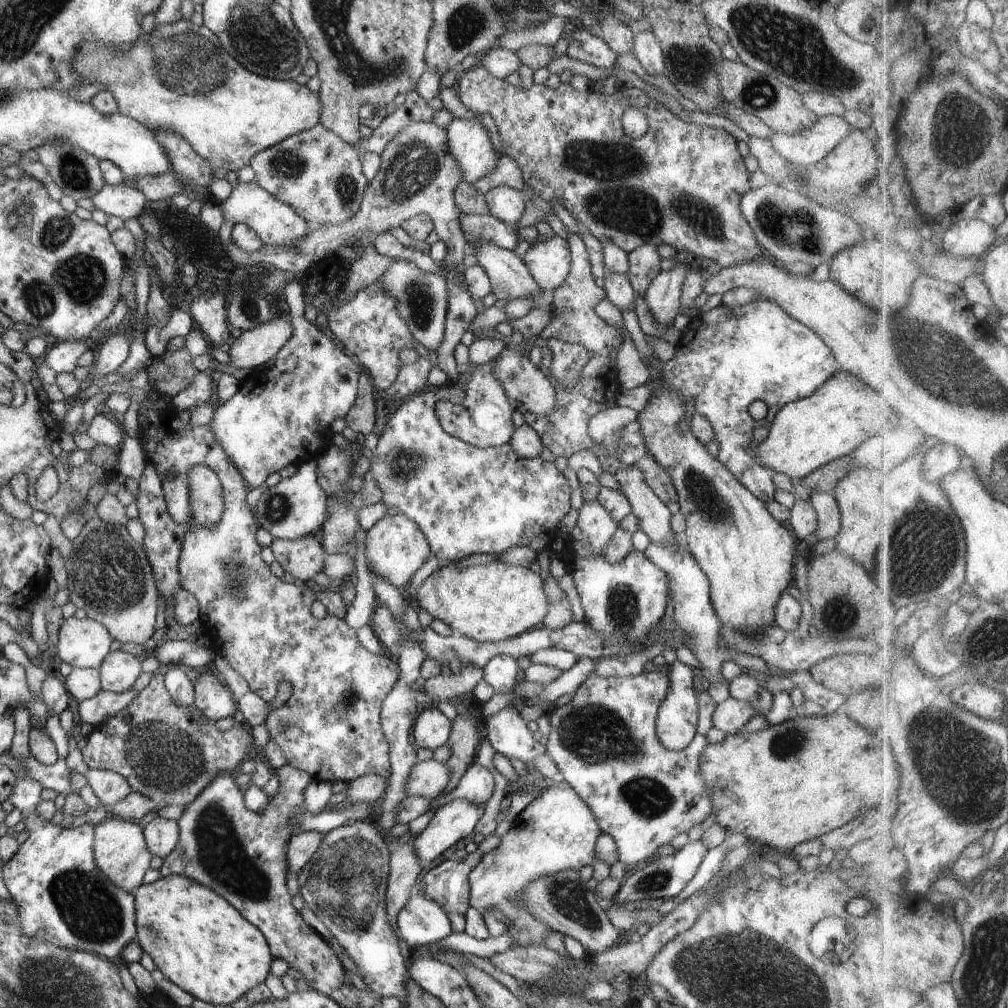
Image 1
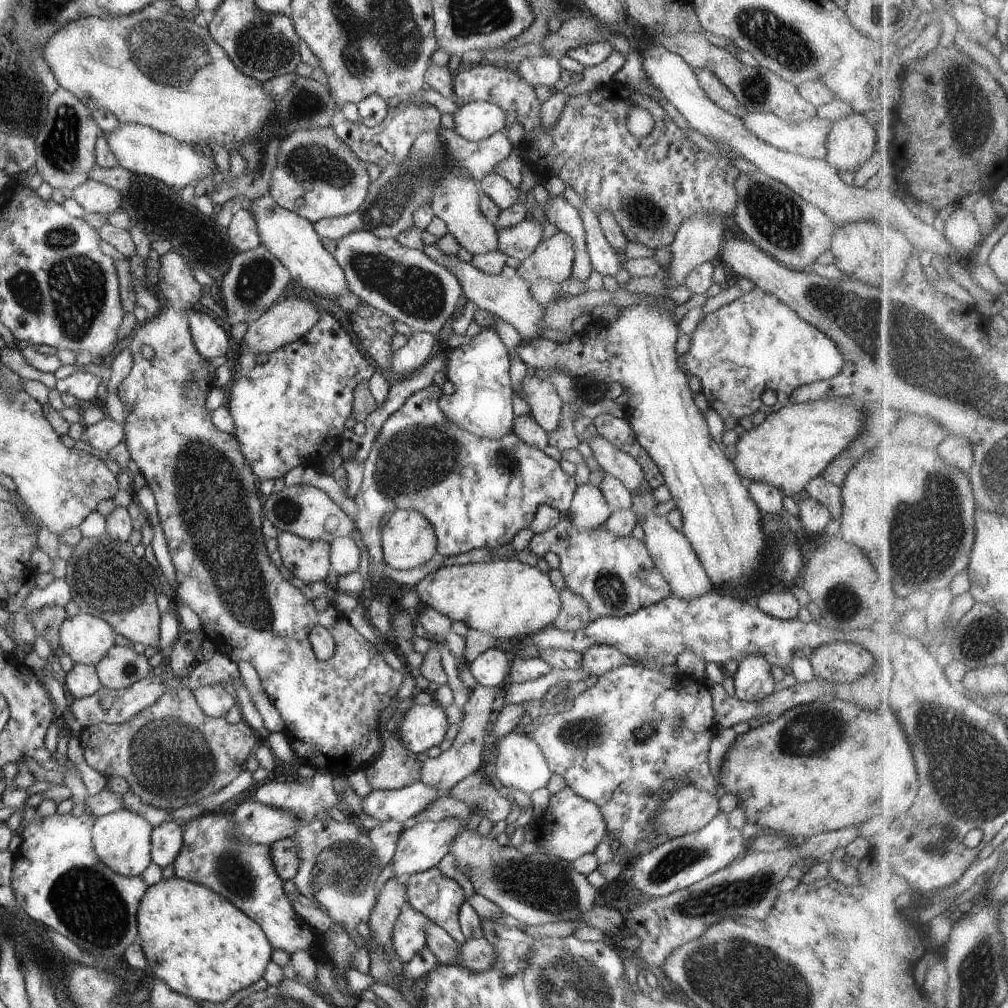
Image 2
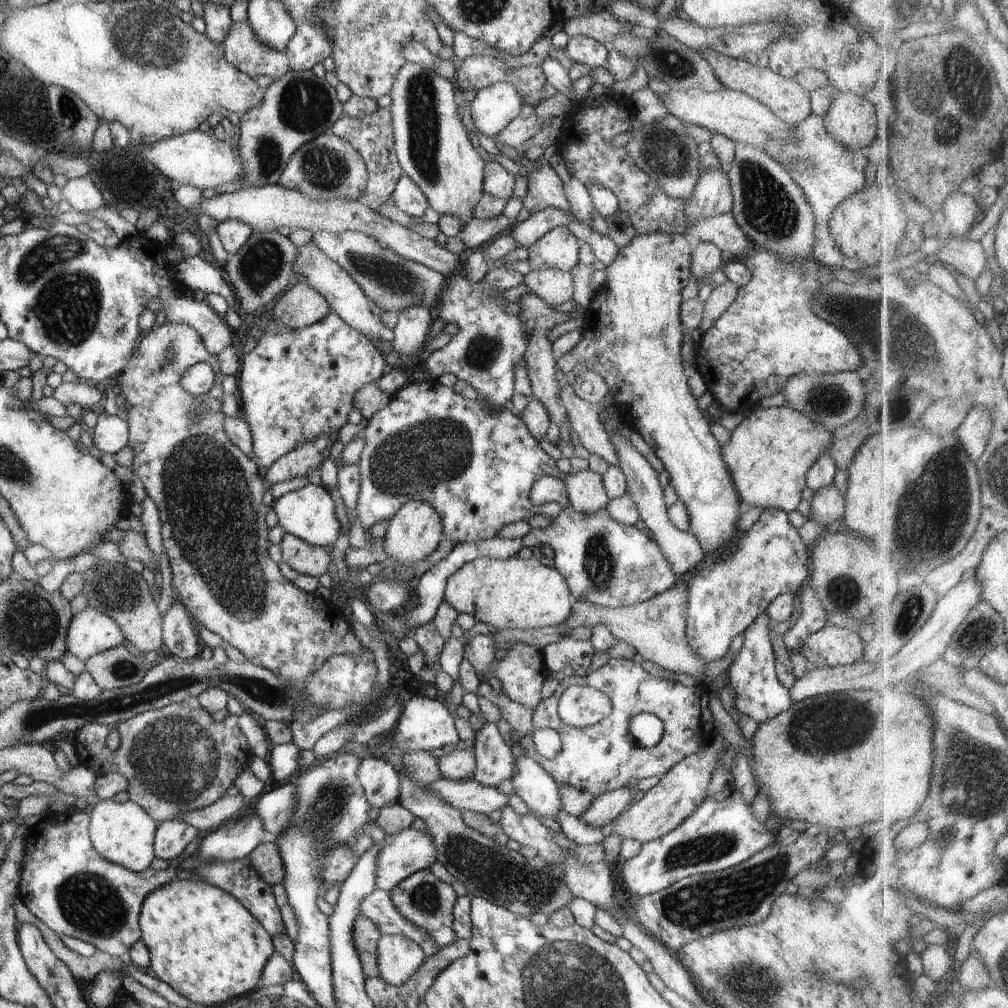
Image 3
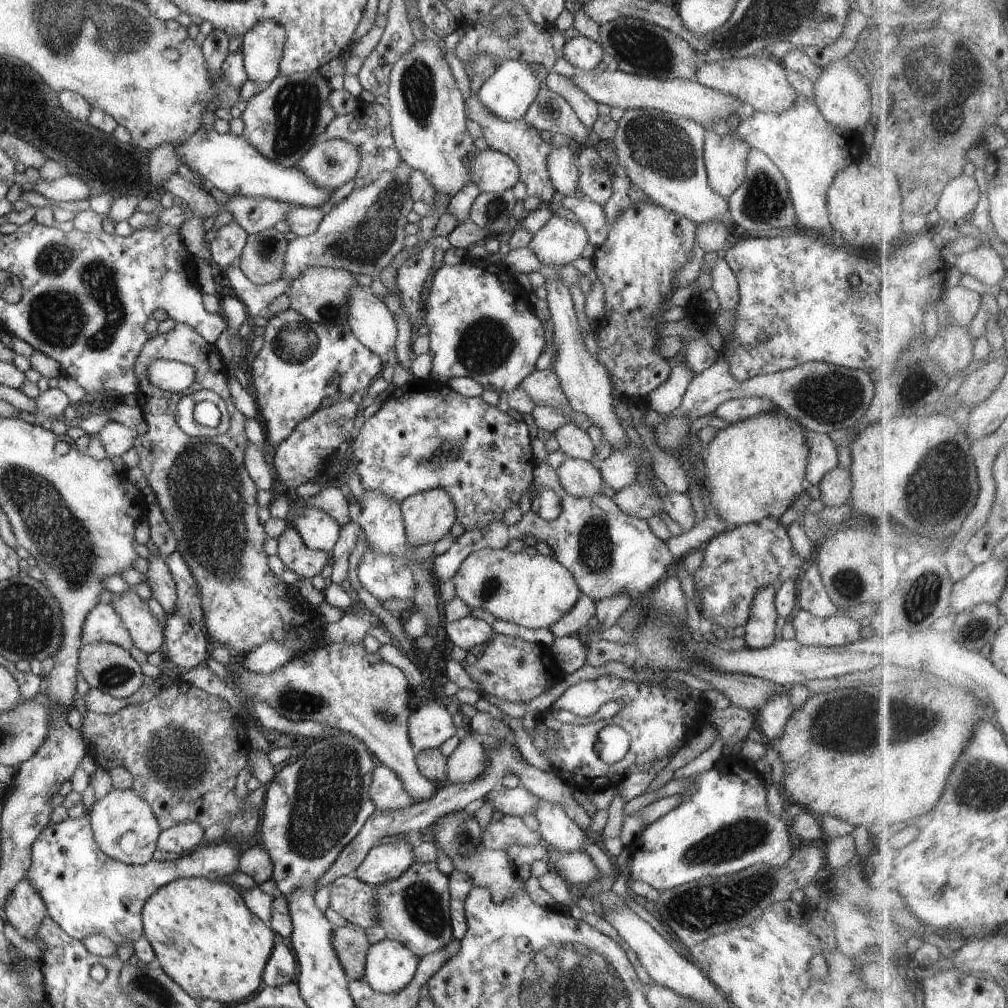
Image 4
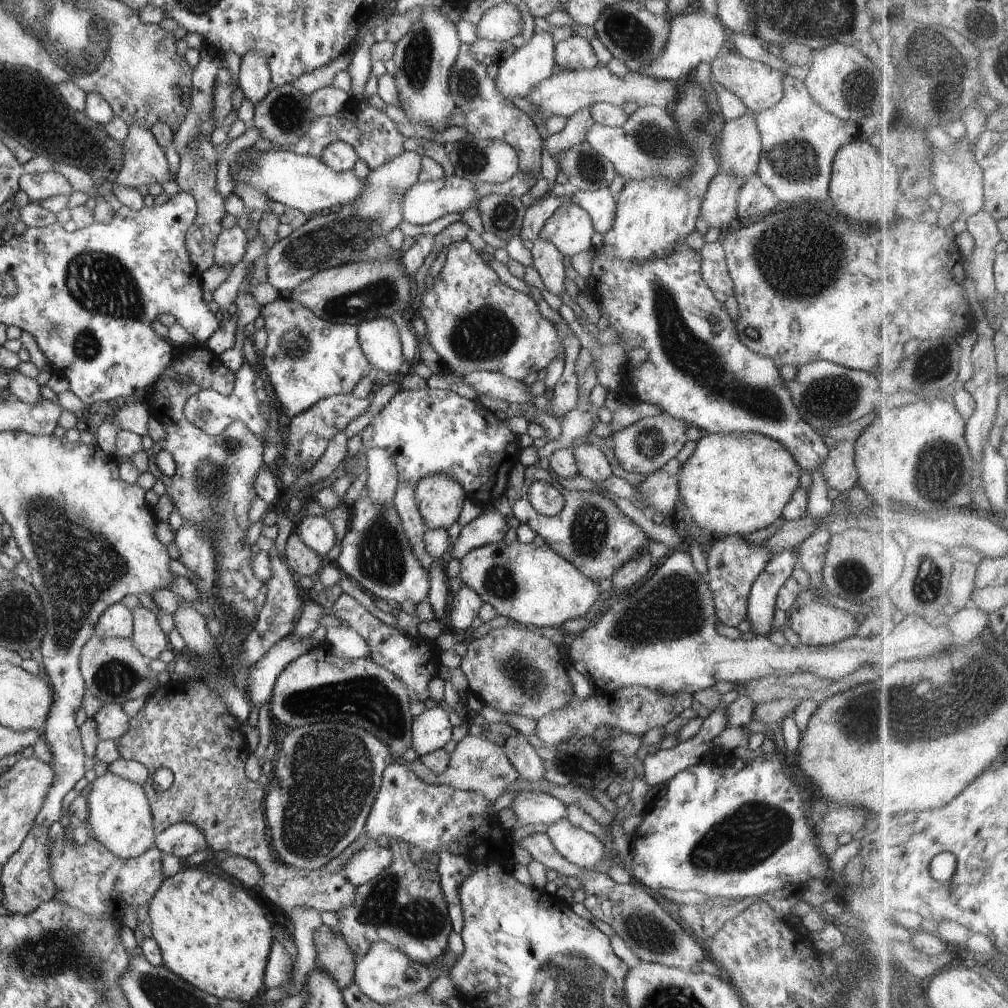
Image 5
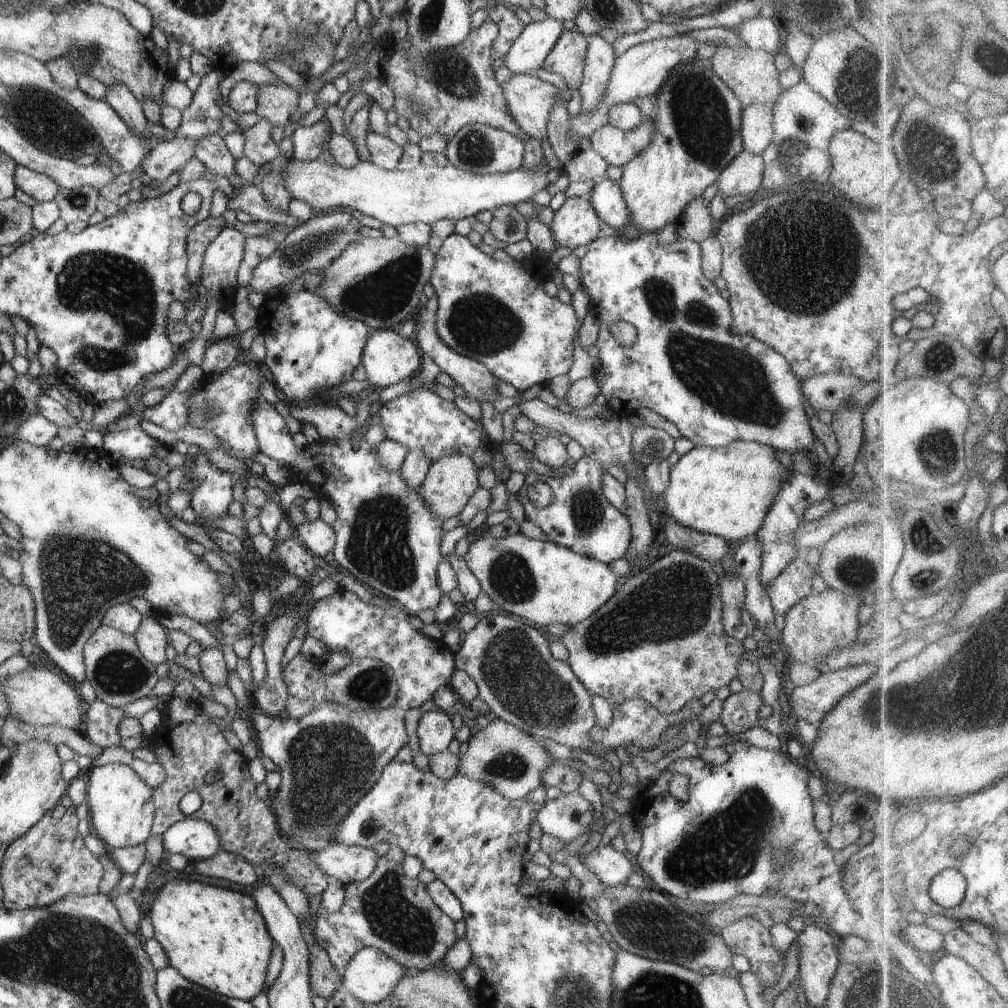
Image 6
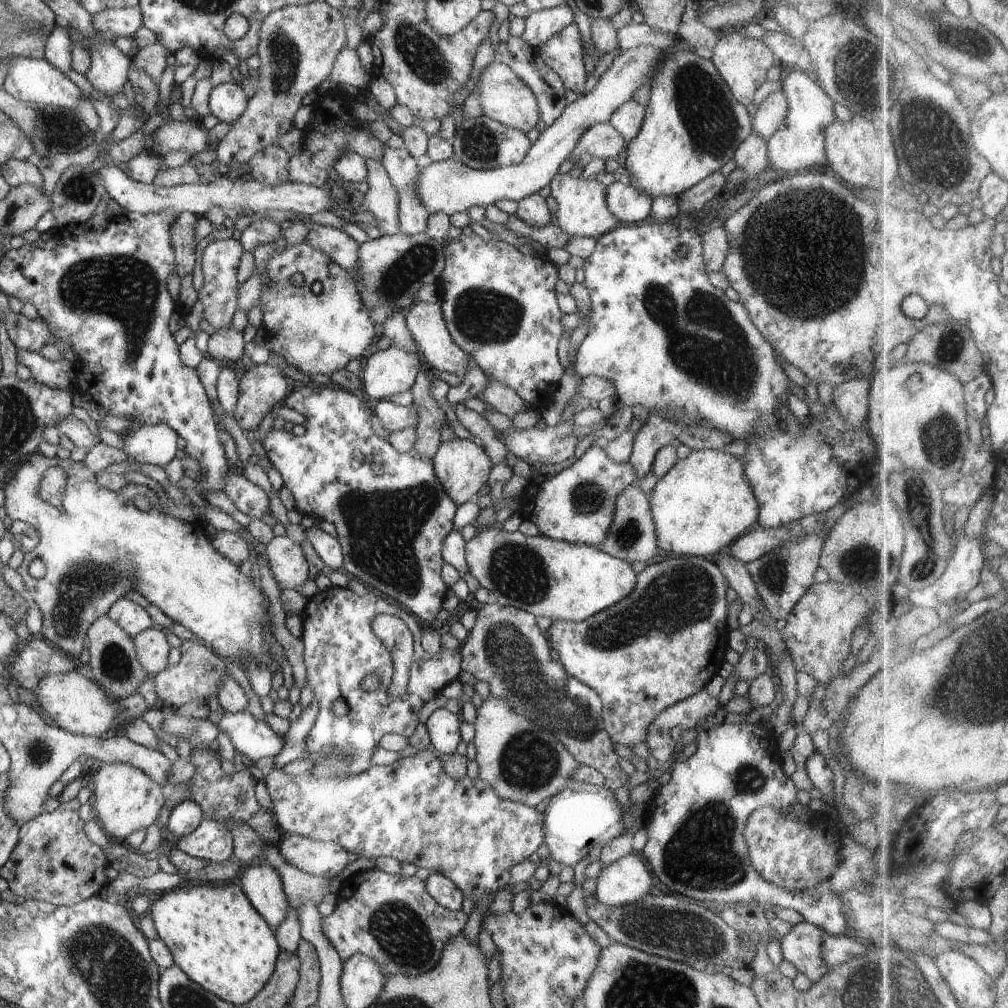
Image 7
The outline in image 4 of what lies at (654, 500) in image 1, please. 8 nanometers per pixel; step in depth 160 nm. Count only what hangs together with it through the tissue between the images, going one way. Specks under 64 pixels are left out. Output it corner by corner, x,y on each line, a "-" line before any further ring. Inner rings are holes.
551,369
534,371
519,384
532,398
535,405
546,405
557,408
564,413
572,423
583,431
588,430
591,420
584,414
576,412
564,394
558,375

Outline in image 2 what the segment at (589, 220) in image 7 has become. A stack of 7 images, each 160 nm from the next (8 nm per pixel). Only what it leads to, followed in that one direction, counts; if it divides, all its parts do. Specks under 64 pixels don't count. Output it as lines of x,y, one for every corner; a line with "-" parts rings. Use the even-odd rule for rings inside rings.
559,231
552,237
539,242
539,245
528,255
516,268
517,278
522,279
527,284
532,284
538,279
546,279
550,282
561,283
571,276
575,248
569,234

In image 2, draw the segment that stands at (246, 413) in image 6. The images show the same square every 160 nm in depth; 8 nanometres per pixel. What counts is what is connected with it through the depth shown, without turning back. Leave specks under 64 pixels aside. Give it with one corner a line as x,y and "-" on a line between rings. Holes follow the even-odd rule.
170,250
167,253
159,256
160,268
158,273
160,294
164,296
164,303
160,304
160,310
149,316
149,318
138,325
133,334
127,340
128,348
133,354
133,365
128,376
122,380
117,388
118,396
121,398
123,404
132,404
134,410
126,412
126,426
125,440
127,444
128,452
131,459
136,462
140,472
147,480
147,486
152,490
155,501
157,502
157,513
162,525
166,546
169,548
169,553
175,566
175,573
177,576
177,588
174,589
176,600
173,602
180,602
187,604
198,614
200,617
202,626
201,630
205,637
207,637
216,651
225,654
233,660
239,663
240,660
250,663
261,680
264,692
268,695
268,698
275,704
281,720
283,721
284,730
282,733
288,739
289,745
292,747
295,756
305,765
312,767
315,772
328,773
330,776
349,775
351,772
366,770
370,768
374,761
377,761
383,753
383,735
380,734
380,715
381,712
389,706
390,701
395,698
397,692
400,690
400,684
402,684
402,678
404,676
404,669
394,669
384,661
384,657
378,652
374,643
366,640
362,634
360,634
346,618
345,614
342,614
336,607
329,605
324,612
316,612
311,600
304,596
303,590
298,587
294,587
290,582
286,581
280,575
279,568
276,567
271,561
264,538
261,533
261,522
263,519
262,497
258,490
257,476
252,472
249,462
244,458
244,455
240,452
239,442
231,434
218,430
211,420
209,411
206,410
204,404
206,402
207,393
212,390
213,382
215,380
216,369
210,361
203,359
195,349
193,343
193,336
189,328
187,316
184,313
192,310
202,294
202,286
192,277
192,272
189,264
182,258
176,251
-
144,348
152,348
154,350
154,356
152,358
145,358
142,355
-
193,373
198,375
198,380
191,386
186,388
184,384
184,378
-
314,626
322,626
326,628
332,638
335,640
335,653
332,658
327,661
321,661
314,655
312,645
308,641
308,635
310,630

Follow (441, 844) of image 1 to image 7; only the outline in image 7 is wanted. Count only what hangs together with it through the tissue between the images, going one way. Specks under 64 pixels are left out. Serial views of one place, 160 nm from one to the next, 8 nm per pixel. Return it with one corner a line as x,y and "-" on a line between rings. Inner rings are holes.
283,833
277,847
291,865
302,872
339,878
346,865
358,857
336,843
315,841
297,834

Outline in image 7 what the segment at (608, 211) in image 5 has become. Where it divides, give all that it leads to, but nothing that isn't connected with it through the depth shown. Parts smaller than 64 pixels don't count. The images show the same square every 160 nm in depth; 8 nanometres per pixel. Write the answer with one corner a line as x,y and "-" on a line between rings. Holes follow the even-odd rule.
615,181
606,187
606,202
619,224
636,225
648,221
653,200
634,185

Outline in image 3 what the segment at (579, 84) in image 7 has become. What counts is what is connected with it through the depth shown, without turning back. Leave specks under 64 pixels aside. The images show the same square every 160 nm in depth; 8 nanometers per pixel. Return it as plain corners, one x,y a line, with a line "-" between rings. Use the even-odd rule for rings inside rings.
573,36
568,39
564,49
568,58
574,63
582,62
590,67
604,66
609,49
597,40
587,36

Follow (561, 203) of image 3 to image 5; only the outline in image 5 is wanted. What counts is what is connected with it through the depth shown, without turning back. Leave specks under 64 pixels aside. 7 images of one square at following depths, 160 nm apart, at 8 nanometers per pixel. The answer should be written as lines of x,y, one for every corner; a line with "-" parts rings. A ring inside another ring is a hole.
461,44
458,58
452,64
452,72
450,72
450,94
457,110
466,118
464,128
477,140
508,142
518,152
519,172
530,176
534,185
540,173
542,153
542,138
539,131
528,114
502,96
502,92
496,88
495,80
489,77
486,66
472,58
470,48
472,48
470,44

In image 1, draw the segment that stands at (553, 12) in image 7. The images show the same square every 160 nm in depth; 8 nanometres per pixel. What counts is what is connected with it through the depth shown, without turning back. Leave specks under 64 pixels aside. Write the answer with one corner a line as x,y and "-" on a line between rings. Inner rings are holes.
454,119
446,128
449,153
456,159
465,183
474,185
496,168
488,128
469,120

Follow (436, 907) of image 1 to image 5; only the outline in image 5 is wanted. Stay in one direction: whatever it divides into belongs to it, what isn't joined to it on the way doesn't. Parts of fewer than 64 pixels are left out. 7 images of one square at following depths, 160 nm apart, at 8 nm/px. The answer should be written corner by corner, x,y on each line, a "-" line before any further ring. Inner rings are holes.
378,942
372,944
372,947
360,959
355,960
354,984
370,1000
374,1000
380,1005
386,1005
390,1002
396,1002
400,998
425,992
434,981
430,967
430,963
419,964
413,962
388,942

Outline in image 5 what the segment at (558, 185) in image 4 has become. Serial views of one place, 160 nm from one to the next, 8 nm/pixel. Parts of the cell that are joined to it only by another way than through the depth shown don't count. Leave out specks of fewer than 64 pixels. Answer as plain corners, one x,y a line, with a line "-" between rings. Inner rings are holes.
591,106
578,110
576,114
572,114
567,119
568,124
564,130
544,140
544,148
548,150
548,154
554,159
558,158
560,152
585,142
588,128
595,124
594,118
592,118

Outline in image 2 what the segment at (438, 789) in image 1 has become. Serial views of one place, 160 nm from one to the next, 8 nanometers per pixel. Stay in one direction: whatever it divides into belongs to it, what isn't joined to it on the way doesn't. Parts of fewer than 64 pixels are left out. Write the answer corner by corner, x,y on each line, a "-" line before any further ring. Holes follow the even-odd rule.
500,684
476,685
470,695
468,702
464,704
462,720
459,722
460,730
455,740
448,750
441,752
436,758
428,757
421,762
419,780
425,785
435,789
449,790
456,786
465,776
475,773
478,769
484,767
486,758
486,726
492,720
492,711
496,709
500,703
500,696
503,694

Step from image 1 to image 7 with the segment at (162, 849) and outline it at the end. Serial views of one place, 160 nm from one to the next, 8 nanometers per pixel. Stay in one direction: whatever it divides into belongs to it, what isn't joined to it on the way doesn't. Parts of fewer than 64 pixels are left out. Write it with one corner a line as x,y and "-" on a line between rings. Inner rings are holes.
203,819
192,833
179,838
177,847
190,856
221,863
233,856
232,833
224,823

